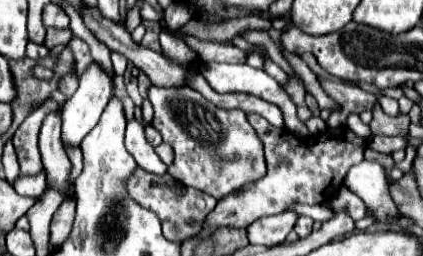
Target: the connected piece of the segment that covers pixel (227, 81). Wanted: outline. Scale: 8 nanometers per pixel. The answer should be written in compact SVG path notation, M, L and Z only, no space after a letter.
M205 63L201 67L201 73L205 75L205 79L209 81L209 85L217 91L217 93L229 93L229 91L243 91L243 93L251 93L251 95L257 95L269 103L275 103L281 107L283 115L285 115L285 129L291 131L293 135L299 135L299 137L305 137L307 135L307 127L303 121L299 121L297 113L295 113L295 105L293 101L289 99L289 95L279 87L279 83L275 79L271 79L263 69L253 69L249 67L247 63L241 63L241 65L229 65L229 63Z

